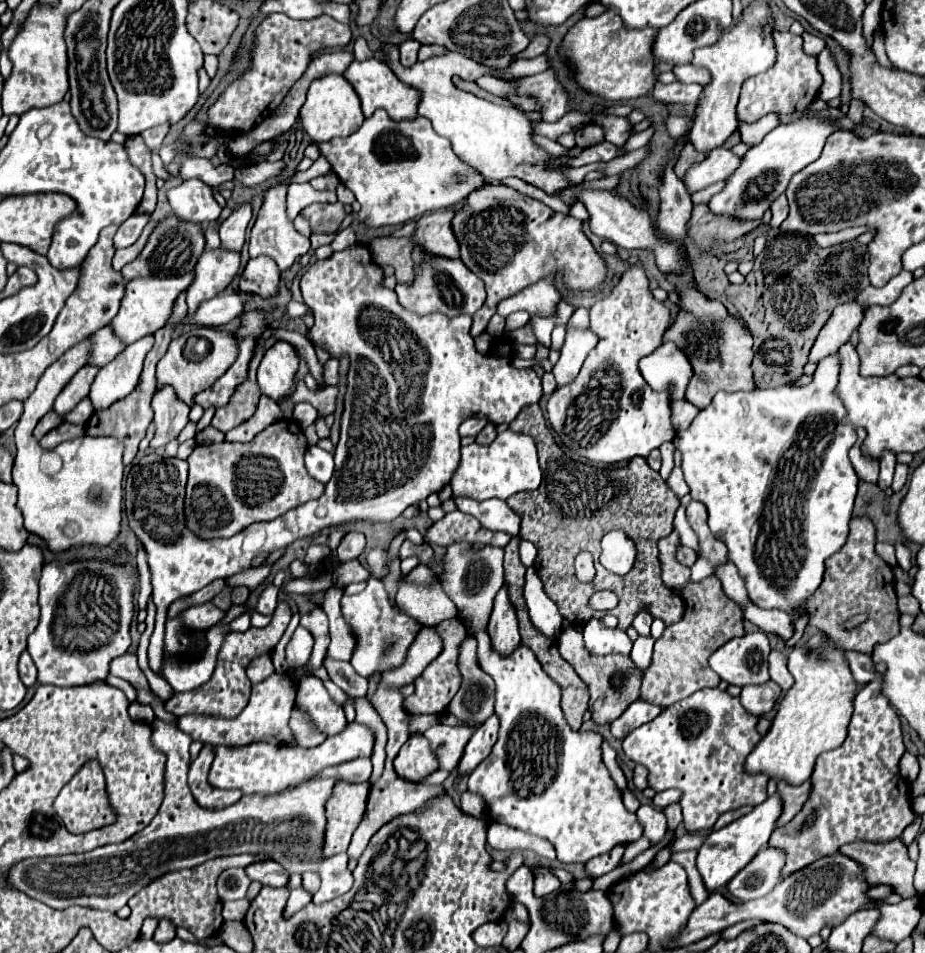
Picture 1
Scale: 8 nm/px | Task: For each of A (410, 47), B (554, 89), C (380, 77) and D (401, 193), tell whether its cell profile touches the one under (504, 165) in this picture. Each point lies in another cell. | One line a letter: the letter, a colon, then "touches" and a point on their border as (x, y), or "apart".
A: touches (400, 60)
B: touches (511, 78)
C: touches (404, 83)
D: touches (452, 148)

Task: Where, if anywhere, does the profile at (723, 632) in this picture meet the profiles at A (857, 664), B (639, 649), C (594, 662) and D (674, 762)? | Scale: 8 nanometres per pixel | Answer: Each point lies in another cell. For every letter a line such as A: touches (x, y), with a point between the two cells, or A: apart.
A: apart
B: touches (651, 657)
C: touches (640, 685)
D: touches (689, 695)

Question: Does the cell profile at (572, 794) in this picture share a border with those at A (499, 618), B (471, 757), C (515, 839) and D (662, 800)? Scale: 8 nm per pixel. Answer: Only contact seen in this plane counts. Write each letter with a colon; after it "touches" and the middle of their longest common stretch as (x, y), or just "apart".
A: touches (496, 651)
B: touches (493, 745)
C: touches (521, 830)
D: touches (657, 807)

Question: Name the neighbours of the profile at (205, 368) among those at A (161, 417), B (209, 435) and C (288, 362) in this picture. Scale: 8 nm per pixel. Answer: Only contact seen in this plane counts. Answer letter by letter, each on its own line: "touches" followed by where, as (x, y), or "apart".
A: touches (175, 394)
B: apart
C: apart

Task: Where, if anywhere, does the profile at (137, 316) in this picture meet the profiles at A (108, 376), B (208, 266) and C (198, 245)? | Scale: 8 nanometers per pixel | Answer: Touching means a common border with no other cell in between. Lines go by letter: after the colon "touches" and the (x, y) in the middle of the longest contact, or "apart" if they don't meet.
A: touches (140, 338)
B: touches (192, 281)
C: touches (159, 277)

